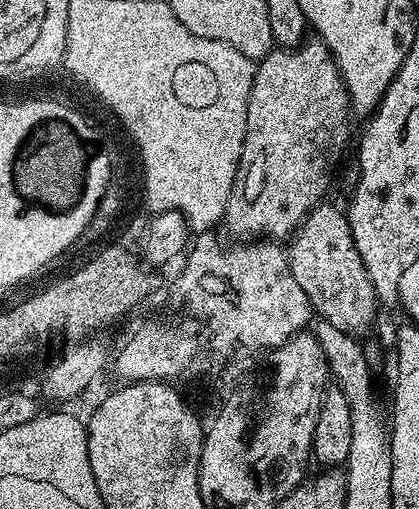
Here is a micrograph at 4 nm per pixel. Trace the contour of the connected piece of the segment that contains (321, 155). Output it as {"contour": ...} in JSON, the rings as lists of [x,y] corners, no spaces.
{"contour":[[[318,39],[304,40],[303,44],[296,45],[293,49],[272,48],[266,57],[262,58],[255,66],[255,78],[253,79],[253,91],[249,91],[249,111],[247,112],[247,126],[245,127],[245,143],[241,151],[241,159],[237,167],[237,175],[233,183],[233,191],[227,200],[227,209],[223,213],[222,224],[227,225],[229,232],[235,239],[284,239],[290,238],[295,230],[306,221],[308,215],[315,210],[316,205],[324,200],[327,193],[327,184],[331,181],[331,172],[335,164],[343,157],[347,149],[347,140],[351,137],[351,100],[347,94],[347,88],[343,82],[341,71],[329,51],[325,42]]]}

